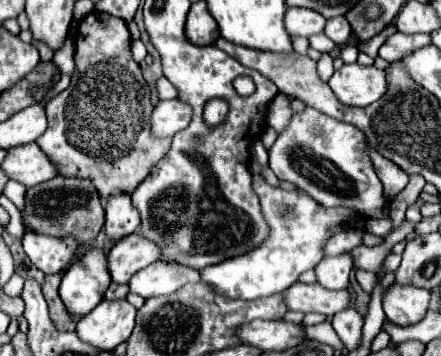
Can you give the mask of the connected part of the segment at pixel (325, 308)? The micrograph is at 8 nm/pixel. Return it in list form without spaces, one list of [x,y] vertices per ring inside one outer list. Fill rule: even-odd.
[[[295,282],[283,292],[283,302],[287,310],[295,312],[319,312],[325,316],[333,316],[341,312],[351,302],[351,294],[347,290],[327,290],[321,284],[301,284]]]

